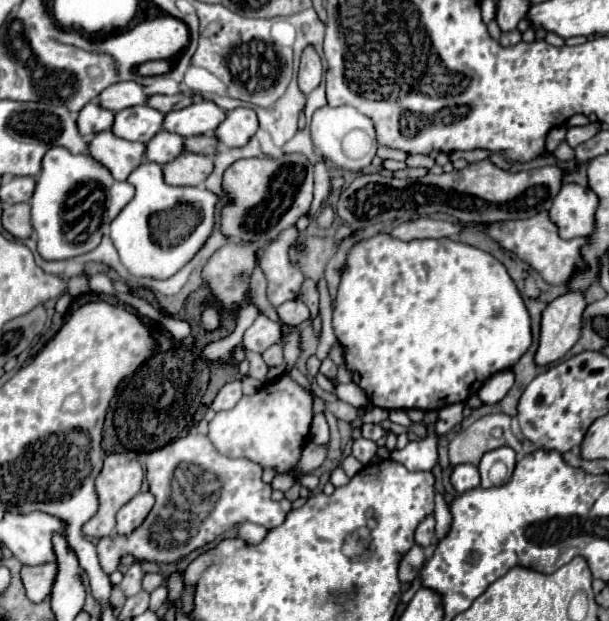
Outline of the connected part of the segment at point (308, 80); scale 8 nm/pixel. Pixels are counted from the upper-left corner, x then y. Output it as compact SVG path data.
M307 47L301 55L301 65L299 65L299 89L309 95L323 79L323 65L321 57L315 53L313 47Z

